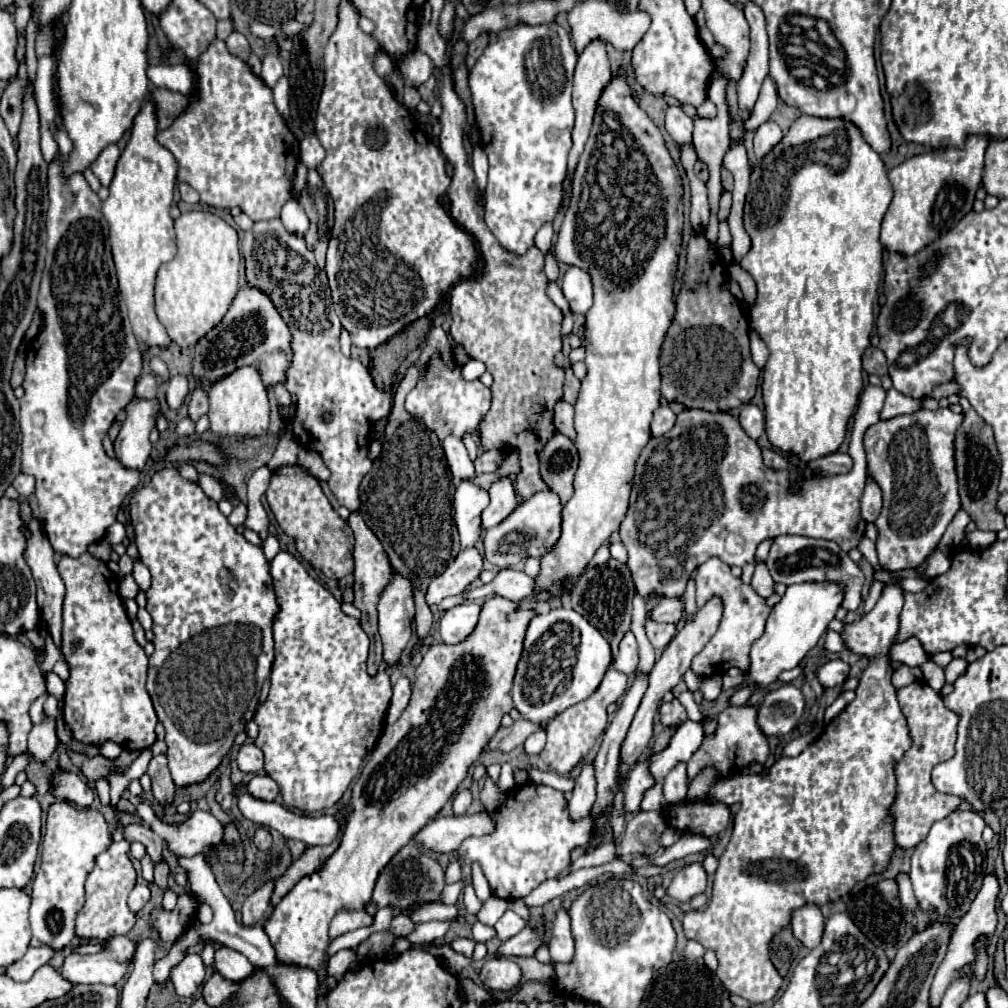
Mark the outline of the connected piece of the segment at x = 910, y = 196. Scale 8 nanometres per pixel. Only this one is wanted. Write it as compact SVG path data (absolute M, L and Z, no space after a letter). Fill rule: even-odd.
M968 136L964 148L944 148L922 156L912 156L892 168L892 204L882 220L880 242L888 252L912 256L928 242L946 234L972 210L974 194L982 182L986 136Z

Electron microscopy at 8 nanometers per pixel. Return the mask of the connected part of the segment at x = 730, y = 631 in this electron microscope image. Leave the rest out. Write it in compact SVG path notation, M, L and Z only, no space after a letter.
M710 558L704 564L700 564L698 570L696 570L694 580L696 580L698 606L702 606L712 594L716 594L724 602L724 616L722 616L722 622L718 626L718 632L710 638L710 642L704 646L704 650L694 656L692 670L698 676L722 674L724 670L728 670L730 666L736 666L736 664L738 664L740 670L746 670L748 664L750 664L750 660L748 660L750 646L756 638L762 636L766 618L770 614L770 608L766 606L766 600L760 598L750 584L744 584L740 578L732 576L730 566L720 562L718 558Z

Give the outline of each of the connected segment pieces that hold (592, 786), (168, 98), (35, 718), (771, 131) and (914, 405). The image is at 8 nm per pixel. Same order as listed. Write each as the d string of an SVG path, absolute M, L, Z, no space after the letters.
M590 762L590 764L584 764L580 776L576 778L576 786L568 802L570 818L574 822L578 822L580 818L586 818L590 814L594 800L596 800L596 780L594 780L594 766Z
M152 88L150 90L152 100L156 102L156 110L158 110L158 128L166 130L168 126L172 126L172 122L184 114L186 106L188 106L188 96L184 94L176 94L172 90L164 90L164 88Z
M45 692L44 695L40 696L40 698L37 698L30 707L29 715L33 724L39 724L45 719L45 713L43 707L44 702L48 696L47 694L48 693Z
M772 120L764 122L764 124L756 130L756 134L754 134L754 152L756 152L758 160L764 158L780 140L782 140L782 130L780 130L780 126L778 126L776 122L772 122Z
M890 388L886 392L886 402L884 402L884 408L880 412L880 418L888 420L888 418L900 416L900 414L912 414L912 412L920 410L920 402L922 400L914 400L910 396L900 394L896 388Z

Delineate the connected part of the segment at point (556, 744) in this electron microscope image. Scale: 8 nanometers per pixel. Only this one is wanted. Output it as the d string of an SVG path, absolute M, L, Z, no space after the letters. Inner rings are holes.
M610 668L604 678L602 678L602 684L600 688L596 690L596 694L592 694L588 700L584 702L578 702L576 706L570 706L568 710L552 716L548 722L546 722L546 734L548 734L548 742L544 746L544 750L540 752L540 758L556 772L560 774L568 774L576 764L580 764L588 754L590 750L598 744L598 740L602 738L604 730L606 730L606 724L608 724L608 714L606 714L606 708L616 702L626 690L626 676L620 674L618 670Z

